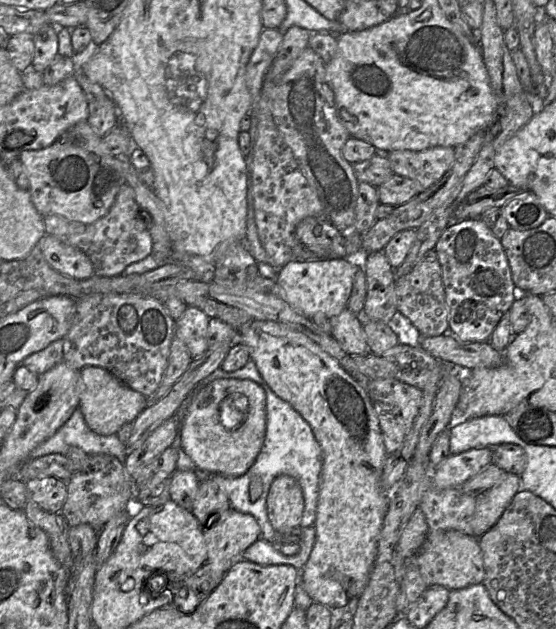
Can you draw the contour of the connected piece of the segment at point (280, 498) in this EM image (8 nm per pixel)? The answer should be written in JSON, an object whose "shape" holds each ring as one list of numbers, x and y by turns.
{"shape":[[289,475,276,477,269,489,267,515,273,529,288,533,300,527,304,512,304,496,299,482]]}

